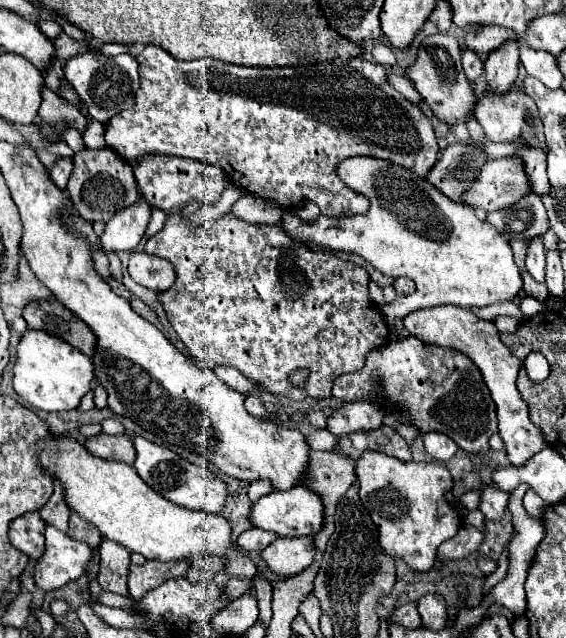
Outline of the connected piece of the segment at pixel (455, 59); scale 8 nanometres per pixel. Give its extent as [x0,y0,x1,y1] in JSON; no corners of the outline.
[407,33,475,123]

